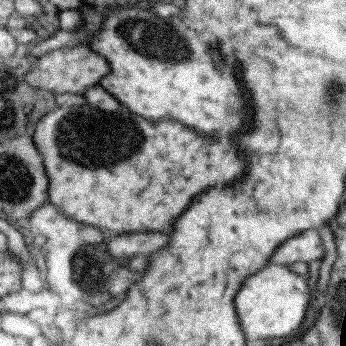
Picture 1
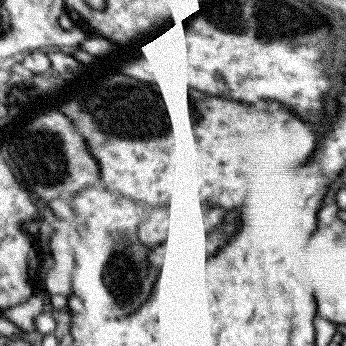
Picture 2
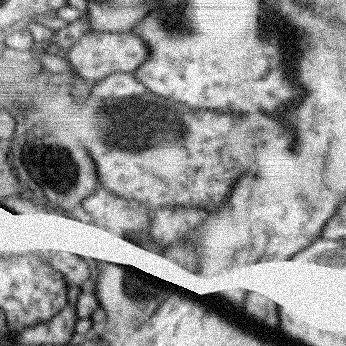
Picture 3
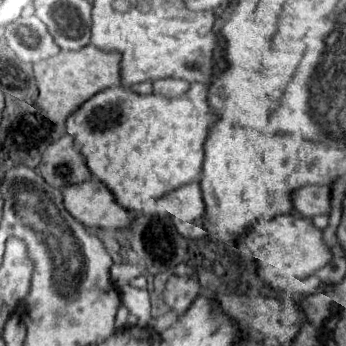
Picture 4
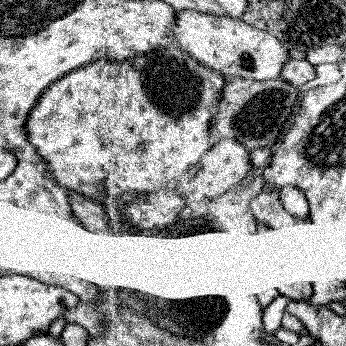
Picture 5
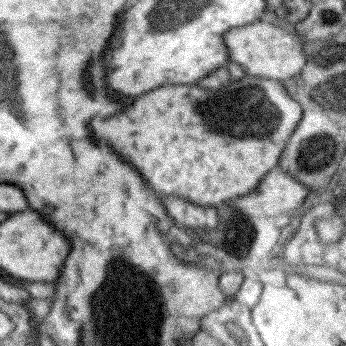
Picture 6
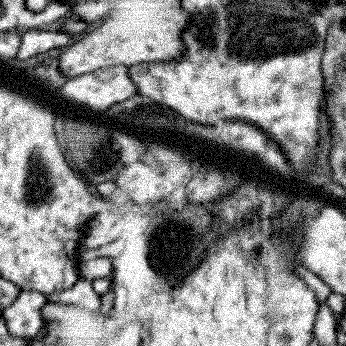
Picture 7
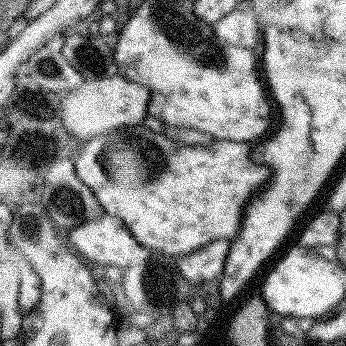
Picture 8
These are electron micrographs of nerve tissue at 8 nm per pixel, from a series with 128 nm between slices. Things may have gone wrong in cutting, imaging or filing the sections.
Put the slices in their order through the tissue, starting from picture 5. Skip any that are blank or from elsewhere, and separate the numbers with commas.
5, 7, 2, 3, 1, 6, 8, 4

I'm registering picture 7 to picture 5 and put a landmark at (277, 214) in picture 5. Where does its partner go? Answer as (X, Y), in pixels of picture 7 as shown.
(99, 239)

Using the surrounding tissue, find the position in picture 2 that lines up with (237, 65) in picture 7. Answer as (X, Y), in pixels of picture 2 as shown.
(269, 45)

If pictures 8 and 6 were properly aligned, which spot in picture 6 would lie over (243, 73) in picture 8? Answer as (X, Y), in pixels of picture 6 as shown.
(147, 24)

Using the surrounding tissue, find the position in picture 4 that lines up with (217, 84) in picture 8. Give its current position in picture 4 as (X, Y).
(185, 33)

